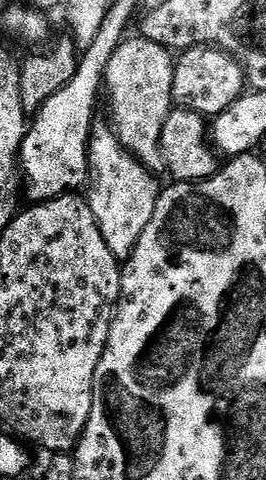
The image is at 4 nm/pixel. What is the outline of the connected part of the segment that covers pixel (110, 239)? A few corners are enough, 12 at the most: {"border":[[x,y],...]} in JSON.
{"border":[[90,131],[90,214],[119,260],[156,212],[155,175]]}

